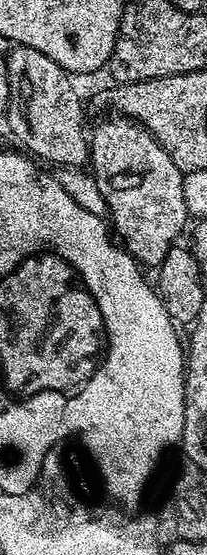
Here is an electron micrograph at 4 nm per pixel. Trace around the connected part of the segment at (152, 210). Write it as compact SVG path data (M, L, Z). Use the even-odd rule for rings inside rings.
M116 120L120 122L108 122L100 126L90 134L90 173L96 178L98 191L106 200L109 208L108 218L111 229L118 239L119 245L128 251L128 254L141 267L159 268L166 252L177 245L180 233L184 225L189 225L190 215L186 206L186 196L183 195L184 175L166 156L162 144L149 130L139 126L131 120Z

